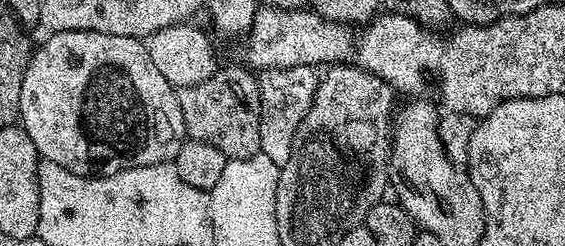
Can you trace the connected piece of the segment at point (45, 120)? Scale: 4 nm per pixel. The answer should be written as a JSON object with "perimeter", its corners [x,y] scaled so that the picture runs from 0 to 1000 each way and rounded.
{"perimeter":[[[115,126],[113,134],[92,134],[81,154],[85,167],[76,187],[64,195],[57,211],[55,240],[48,256],[48,285],[44,289],[44,321],[37,321],[37,419],[34,423],[32,488],[37,496],[39,524],[51,549],[51,565],[58,565],[58,598],[65,598],[71,642],[76,654],[92,654],[101,663],[101,679],[115,679],[115,695],[122,695],[129,711],[143,711],[145,720],[191,720],[207,695],[221,695],[235,679],[264,679],[265,671],[285,671],[301,659],[313,630],[313,614],[324,577],[333,569],[331,520],[327,516],[327,484],[320,484],[320,419],[317,415],[317,386],[312,350],[299,337],[299,321],[292,321],[292,305],[285,305],[285,289],[278,289],[271,240],[264,224],[258,179],[244,150],[223,150],[221,142],[186,142],[172,126]]]}

